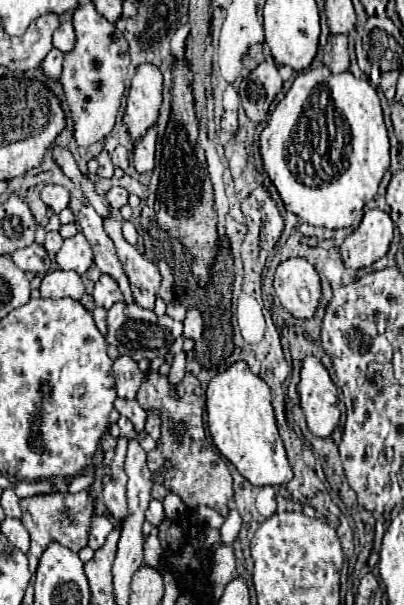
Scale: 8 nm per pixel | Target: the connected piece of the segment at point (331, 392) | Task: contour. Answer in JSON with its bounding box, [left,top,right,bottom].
[298,356,340,438]

